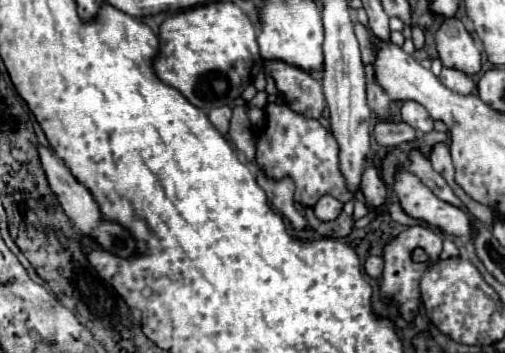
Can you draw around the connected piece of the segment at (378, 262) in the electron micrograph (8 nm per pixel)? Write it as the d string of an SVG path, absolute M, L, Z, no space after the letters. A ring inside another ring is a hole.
M369 256L365 260L365 272L371 278L379 278L383 274L383 258L381 256Z

